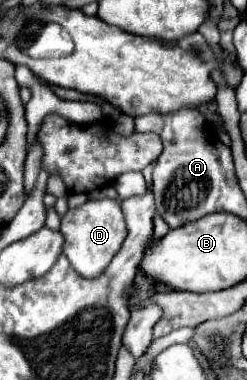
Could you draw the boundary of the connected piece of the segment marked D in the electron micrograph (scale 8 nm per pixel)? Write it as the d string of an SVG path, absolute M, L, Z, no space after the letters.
M88 198L82 206L68 210L62 216L60 232L64 234L64 254L68 256L72 268L84 278L96 278L110 264L114 254L120 250L126 238L126 220L122 212L122 202L116 198Z

